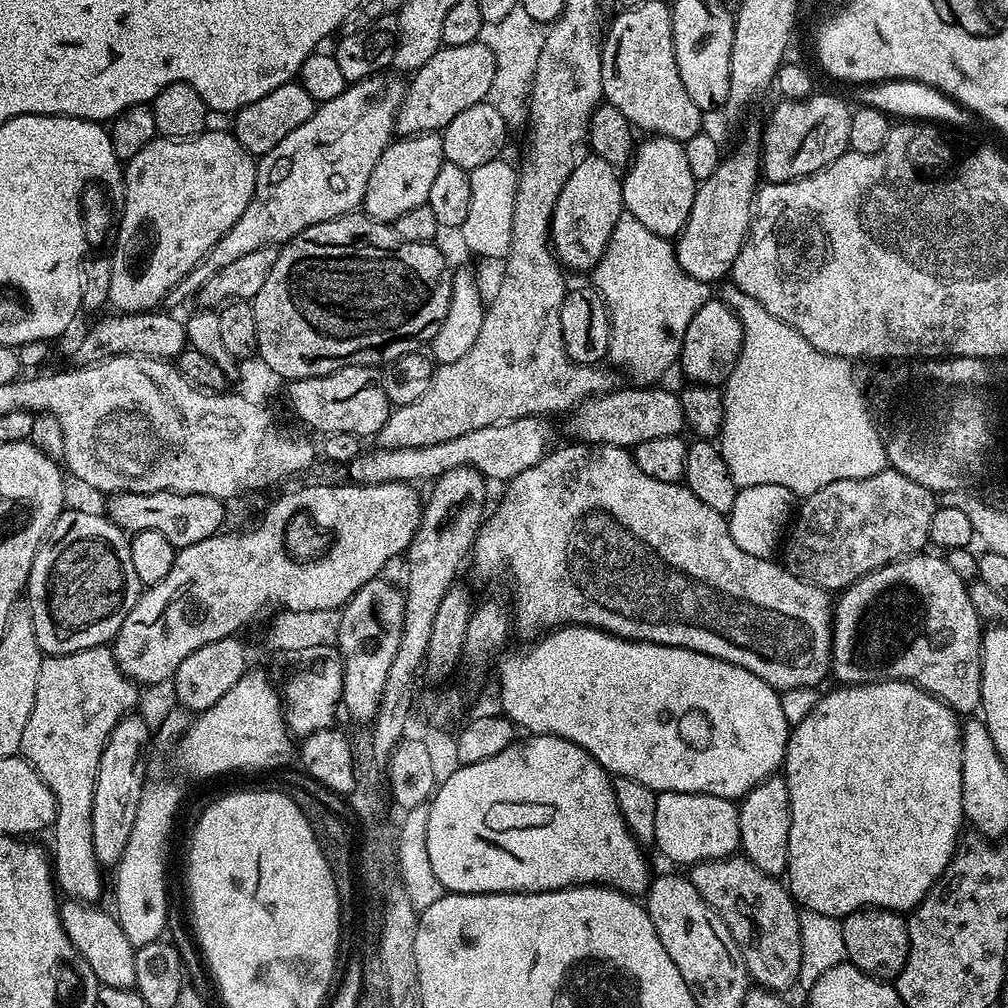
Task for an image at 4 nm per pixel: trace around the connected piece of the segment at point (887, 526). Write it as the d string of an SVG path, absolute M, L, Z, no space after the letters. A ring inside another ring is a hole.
M571 443L572 444L566 445L565 448L559 448L559 446L555 447L552 451L549 451L547 456L543 456L537 464L530 466L530 470L522 470L522 474L518 474L513 480L507 481L505 488L508 489L505 490L504 497L500 500L500 505L498 505L493 512L491 509L490 515L481 523L480 533L476 535L476 543L472 545L470 553L470 564L476 567L477 574L484 580L490 579L491 576L498 575L499 572L508 571L508 576L512 579L512 588L510 587L510 607L514 617L514 628L517 633L520 631L522 635L528 636L527 638L535 637L541 630L551 630L570 624L581 624L583 628L600 628L602 631L608 632L612 636L620 636L624 640L641 640L647 644L665 644L666 646L674 646L675 648L693 648L695 652L701 652L707 656L725 660L734 666L742 666L746 670L750 670L750 674L758 674L758 678L762 678L762 682L766 682L777 690L785 690L784 688L812 688L815 684L823 682L824 675L826 677L829 675L832 666L832 609L834 607L834 600L831 595L828 597L820 588L834 590L833 592L844 591L858 578L894 560L899 560L904 556L915 555L923 551L929 543L930 518L933 517L936 509L935 495L920 483L914 482L913 479L906 478L900 471L887 468L866 479L839 479L838 482L830 482L829 485L824 486L821 490L815 491L814 494L805 497L801 501L802 506L800 507L799 505L797 507L791 526L782 544L780 558L784 560L784 566L786 568L784 569L782 565L776 564L777 561L775 559L763 560L762 558L754 558L754 554L746 554L746 550L740 549L739 546L735 544L734 538L730 538L730 530L728 529L725 513L719 512L718 510L710 510L710 506L706 506L706 502L702 502L698 498L694 498L692 491L683 483L671 484L670 482L658 482L658 478L650 478L647 474L642 474L642 470L638 470L638 466L634 462L634 458L629 449L616 448L612 444Z

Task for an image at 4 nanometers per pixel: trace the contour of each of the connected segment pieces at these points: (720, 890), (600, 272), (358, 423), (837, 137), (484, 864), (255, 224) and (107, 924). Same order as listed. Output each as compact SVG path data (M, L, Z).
M743 854L724 856L721 860L701 860L699 864L691 865L690 879L694 890L698 890L698 894L702 894L718 918L726 922L726 930L730 930L730 938L734 938L746 962L751 983L781 994L788 994L792 987L795 989L799 985L802 970L801 909L787 887L777 877L758 870L758 866L754 866L754 862L747 860Z
M624 214L614 226L614 234L610 234L610 242L602 254L602 258L590 273L594 285L605 306L612 323L612 337L608 347L607 359L613 360L620 368L625 368L640 386L652 386L667 374L680 359L682 342L686 334L686 326L690 326L690 318L702 310L702 306L710 299L709 285L701 280L690 278L676 261L676 249L671 239L654 234L638 222L638 218Z
M361 364L346 366L334 374L315 376L305 380L287 381L288 404L292 412L308 428L319 434L341 432L361 438L375 437L386 426L386 418L393 405L386 398L381 373Z
M813 94L805 100L781 99L768 116L762 131L762 176L767 183L781 184L814 174L849 151L852 108L836 96Z
M532 734L527 738L517 739L515 744L502 750L502 754L494 754L494 758L486 758L486 762L460 764L445 780L443 777L433 791L432 799L428 804L426 850L430 854L430 866L434 869L434 875L449 893L553 892L559 888L578 888L585 884L598 884L617 888L619 892L644 894L647 893L650 883L648 864L644 861L645 849L630 834L630 830L618 810L618 802L614 798L612 789L612 776L589 752L582 750L574 742L557 736Z
M381 74L359 80L356 84L348 84L345 91L336 98L317 103L314 114L310 114L310 118L306 118L302 126L290 130L290 134L286 134L286 138L282 138L282 142L274 146L274 150L259 157L250 206L246 206L246 210L242 210L242 218L238 218L238 222L234 222L234 226L230 226L230 230L222 234L218 242L214 242L202 262L198 262L198 266L194 266L194 270L190 270L190 274L186 274L182 282L178 282L168 291L163 307L176 310L179 304L186 303L191 296L192 299L197 297L202 286L207 280L214 278L218 270L226 270L226 266L231 266L233 262L238 262L238 258L243 258L254 250L283 246L302 234L302 230L318 222L326 222L357 211L363 205L366 182L370 182L370 174L378 158L382 158L382 150L386 150L394 139L396 112L402 106L405 87L405 81L399 75Z
M65 899L60 904L60 921L72 945L79 950L82 958L90 964L97 980L106 988L131 988L136 986L134 958L136 948L126 938L120 921L111 911L103 912L100 906L89 906L83 900Z

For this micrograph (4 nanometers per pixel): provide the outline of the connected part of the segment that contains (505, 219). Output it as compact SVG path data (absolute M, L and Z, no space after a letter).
M507 159L491 160L469 172L470 211L466 213L466 222L458 230L458 236L473 252L473 257L507 257L510 250L510 230L514 230L514 198L518 172L511 168Z

